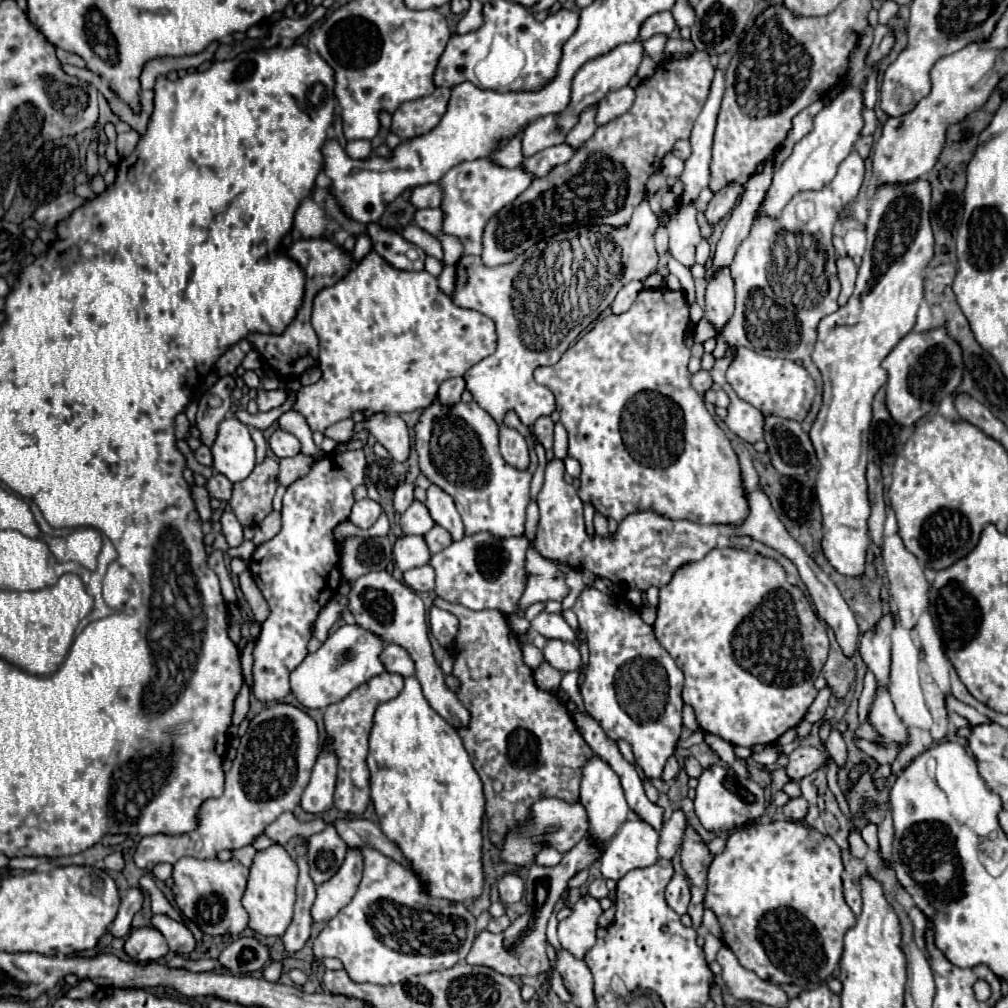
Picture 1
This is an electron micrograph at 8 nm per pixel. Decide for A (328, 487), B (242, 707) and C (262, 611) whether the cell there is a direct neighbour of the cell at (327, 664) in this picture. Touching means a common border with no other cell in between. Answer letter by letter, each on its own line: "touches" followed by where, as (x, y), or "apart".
A: touches (293, 670)
B: apart
C: apart

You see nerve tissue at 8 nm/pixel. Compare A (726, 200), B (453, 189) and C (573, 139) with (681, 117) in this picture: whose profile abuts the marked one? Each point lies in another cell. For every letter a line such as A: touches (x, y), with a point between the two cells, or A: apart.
A: apart
B: touches (499, 212)
C: touches (587, 139)

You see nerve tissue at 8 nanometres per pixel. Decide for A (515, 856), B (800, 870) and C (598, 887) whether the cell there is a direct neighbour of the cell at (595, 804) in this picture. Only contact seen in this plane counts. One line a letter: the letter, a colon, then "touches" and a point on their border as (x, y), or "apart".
A: touches (586, 814)
B: apart
C: apart

